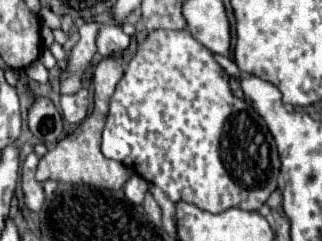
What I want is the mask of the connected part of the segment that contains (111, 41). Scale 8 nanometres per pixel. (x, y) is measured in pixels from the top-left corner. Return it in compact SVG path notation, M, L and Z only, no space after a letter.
M102 25L100 33L98 33L98 39L96 39L98 53L102 57L118 55L118 53L122 53L124 49L130 47L130 41L132 41L132 37L126 35L122 31L122 27L118 27L118 25Z

